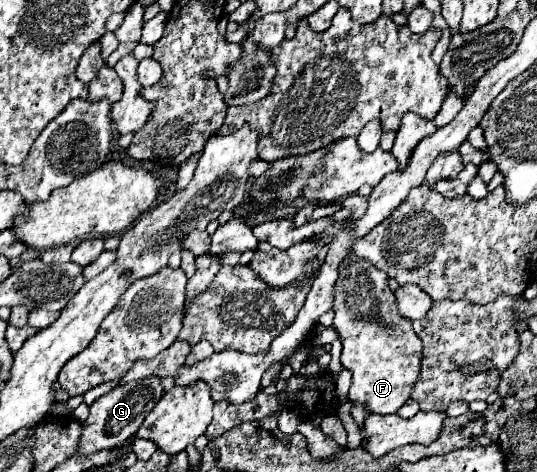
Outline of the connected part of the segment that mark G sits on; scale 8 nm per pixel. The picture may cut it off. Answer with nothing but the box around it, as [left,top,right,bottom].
[76,376,164,456]

